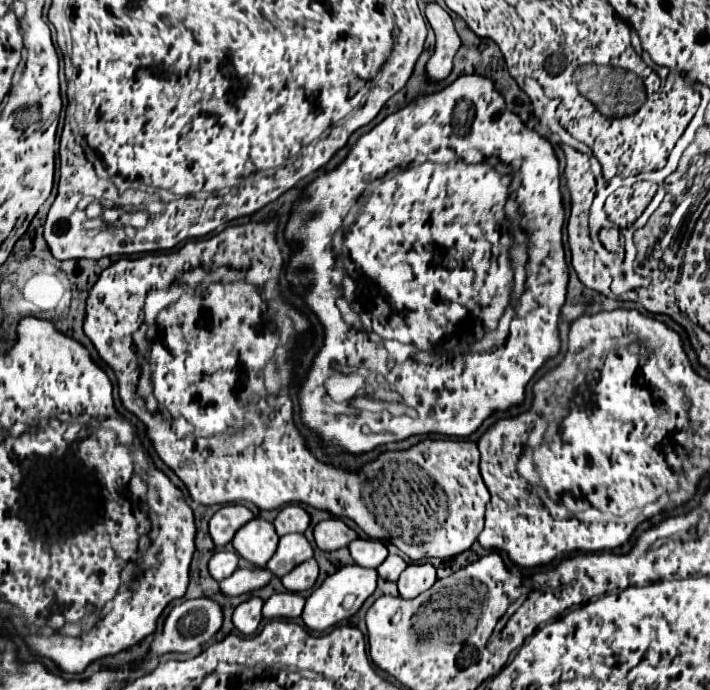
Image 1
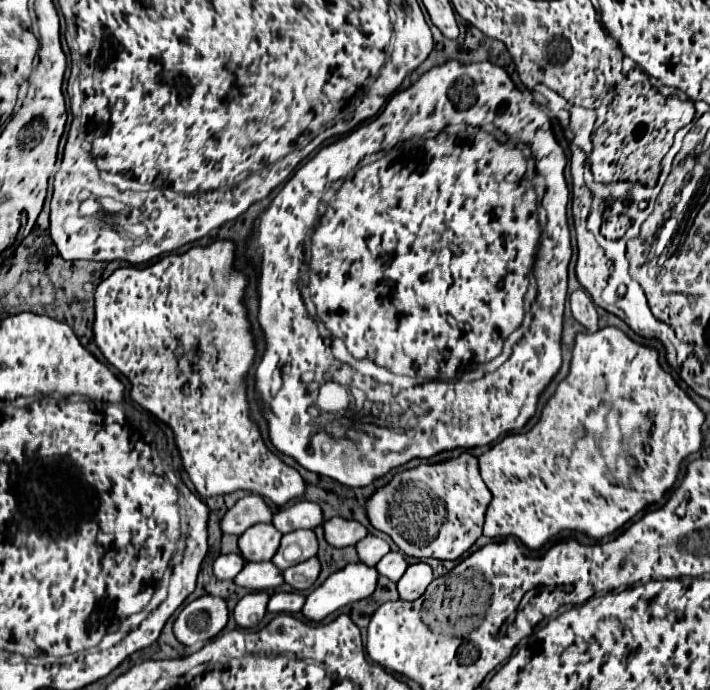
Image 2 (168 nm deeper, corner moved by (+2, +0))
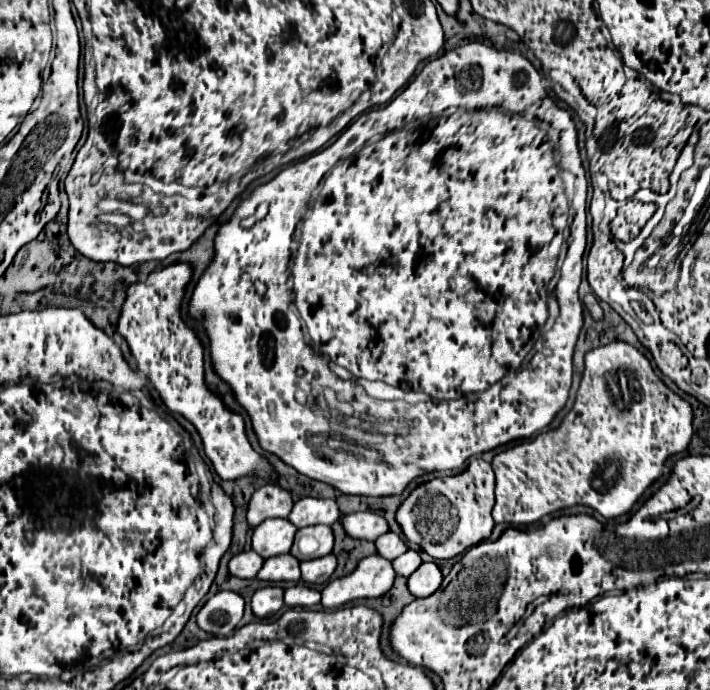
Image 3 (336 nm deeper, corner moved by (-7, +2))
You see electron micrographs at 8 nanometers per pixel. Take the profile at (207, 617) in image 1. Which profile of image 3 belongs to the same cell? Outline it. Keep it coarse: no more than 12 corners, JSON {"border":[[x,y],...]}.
{"border":[[236,592],[214,594],[196,624],[228,636],[240,624],[244,600]]}

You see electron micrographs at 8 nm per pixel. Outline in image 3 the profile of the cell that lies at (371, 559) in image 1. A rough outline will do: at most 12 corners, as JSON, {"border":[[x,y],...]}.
{"border":[[394,532],[376,540],[376,552],[386,560],[404,554],[404,540]]}

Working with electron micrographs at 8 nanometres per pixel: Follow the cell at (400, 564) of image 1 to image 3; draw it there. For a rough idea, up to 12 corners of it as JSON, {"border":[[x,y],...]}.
{"border":[[406,550],[392,560],[394,572],[408,578],[420,564],[418,552]]}

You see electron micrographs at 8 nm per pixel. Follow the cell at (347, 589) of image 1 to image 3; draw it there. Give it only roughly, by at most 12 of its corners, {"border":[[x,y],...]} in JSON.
{"border":[[368,556],[322,590],[324,608],[384,596],[396,572],[390,560]]}

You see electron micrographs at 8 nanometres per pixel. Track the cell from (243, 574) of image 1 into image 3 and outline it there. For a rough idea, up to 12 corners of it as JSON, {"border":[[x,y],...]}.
{"border":[[292,554],[264,560],[256,578],[264,582],[298,582]]}

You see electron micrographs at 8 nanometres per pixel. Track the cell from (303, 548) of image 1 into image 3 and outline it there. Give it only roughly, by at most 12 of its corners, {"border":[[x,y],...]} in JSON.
{"border":[[330,526],[296,532],[290,553],[299,561],[332,552]]}

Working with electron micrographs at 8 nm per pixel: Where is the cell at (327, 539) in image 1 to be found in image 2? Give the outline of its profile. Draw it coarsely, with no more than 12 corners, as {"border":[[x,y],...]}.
{"border":[[331,518],[325,540],[335,548],[355,546],[367,536],[361,522]]}

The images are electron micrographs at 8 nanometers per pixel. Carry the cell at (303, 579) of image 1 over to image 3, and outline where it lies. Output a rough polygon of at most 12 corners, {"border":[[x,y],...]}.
{"border":[[334,554],[300,564],[306,584],[326,584],[336,568]]}

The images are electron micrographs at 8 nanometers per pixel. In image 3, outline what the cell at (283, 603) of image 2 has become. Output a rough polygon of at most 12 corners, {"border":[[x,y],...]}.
{"border":[[290,586],[284,604],[310,608],[320,602],[320,592],[308,586]]}

